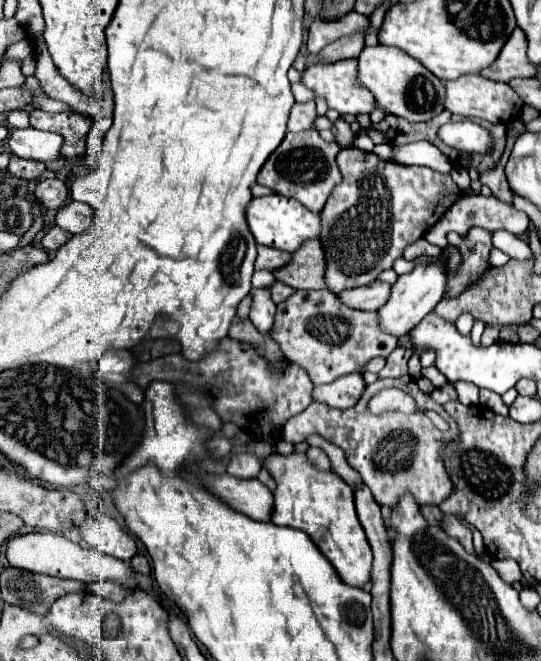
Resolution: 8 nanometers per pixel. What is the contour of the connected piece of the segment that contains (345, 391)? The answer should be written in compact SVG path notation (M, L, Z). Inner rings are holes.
M348 373L332 383L314 385L312 399L326 403L326 405L332 405L336 409L348 409L348 407L356 405L364 387L366 387L366 383L362 381L360 373Z

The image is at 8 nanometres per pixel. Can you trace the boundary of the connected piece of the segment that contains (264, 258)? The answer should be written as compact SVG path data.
M258 245L256 249L258 249L256 269L274 271L274 269L280 269L284 263L290 261L290 253L284 253L284 251L278 251L272 247L262 247L262 245Z

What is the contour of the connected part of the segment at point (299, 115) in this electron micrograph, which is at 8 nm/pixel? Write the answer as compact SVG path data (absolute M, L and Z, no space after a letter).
M314 101L308 103L294 103L288 115L288 131L304 131L312 127L312 121L316 119L316 105Z

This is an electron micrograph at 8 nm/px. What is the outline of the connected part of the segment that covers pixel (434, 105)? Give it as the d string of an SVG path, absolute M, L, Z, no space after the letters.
M388 45L364 47L358 57L356 81L360 81L360 85L376 97L380 109L410 123L430 121L444 111L444 83L424 69L424 65L420 65L416 59L404 55L402 49Z

